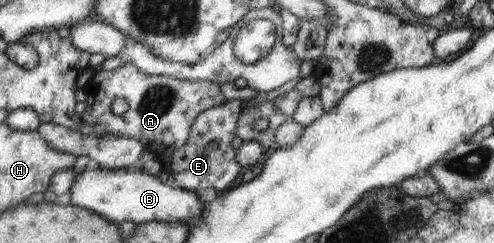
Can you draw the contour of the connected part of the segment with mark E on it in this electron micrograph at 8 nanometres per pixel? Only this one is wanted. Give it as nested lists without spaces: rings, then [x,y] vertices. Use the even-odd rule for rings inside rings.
[[[227,100],[225,104],[208,108],[195,117],[187,142],[164,163],[165,170],[183,189],[197,191],[198,188],[215,188],[221,194],[235,184],[242,166],[237,162],[237,149],[231,142],[236,136],[238,118],[244,106],[241,100]],[[211,142],[217,142],[217,147],[210,147]]]

